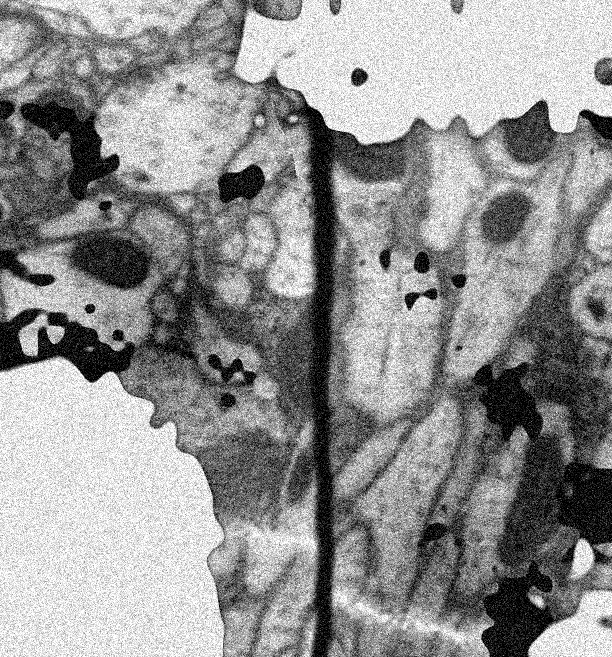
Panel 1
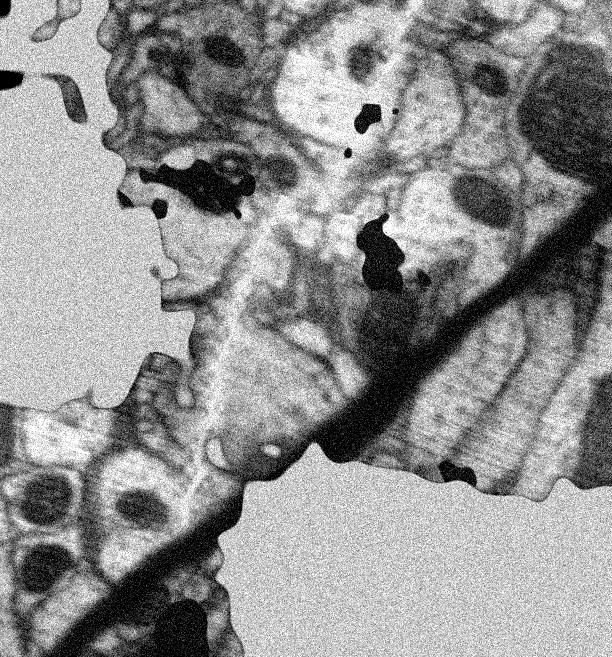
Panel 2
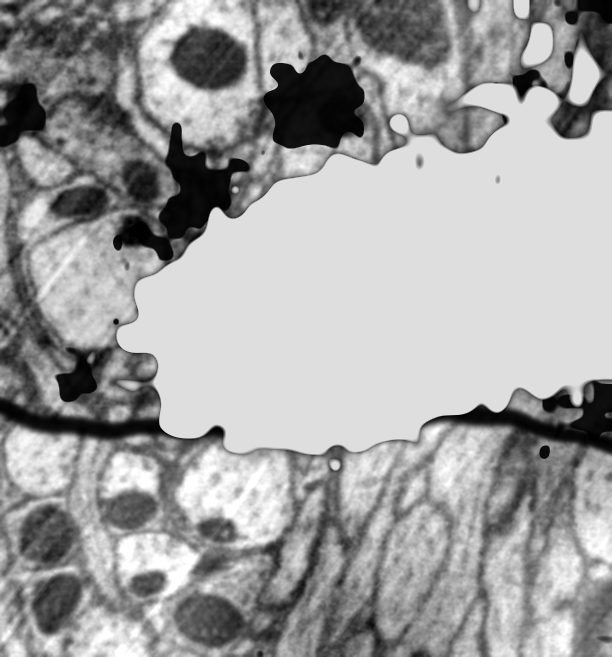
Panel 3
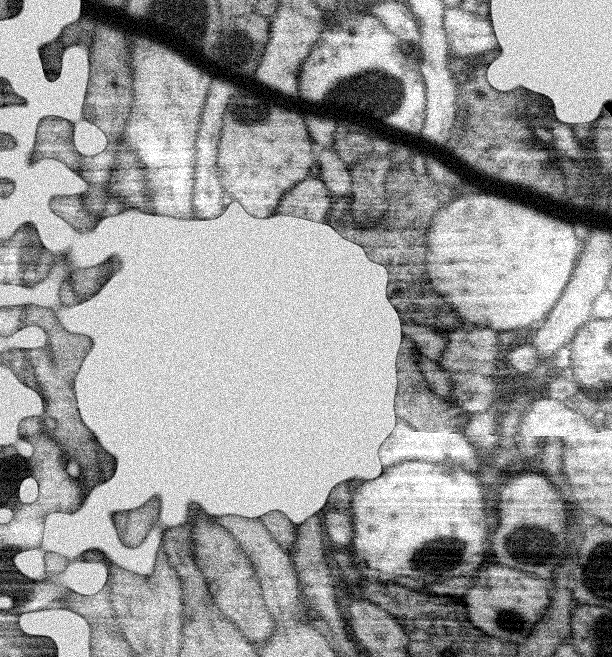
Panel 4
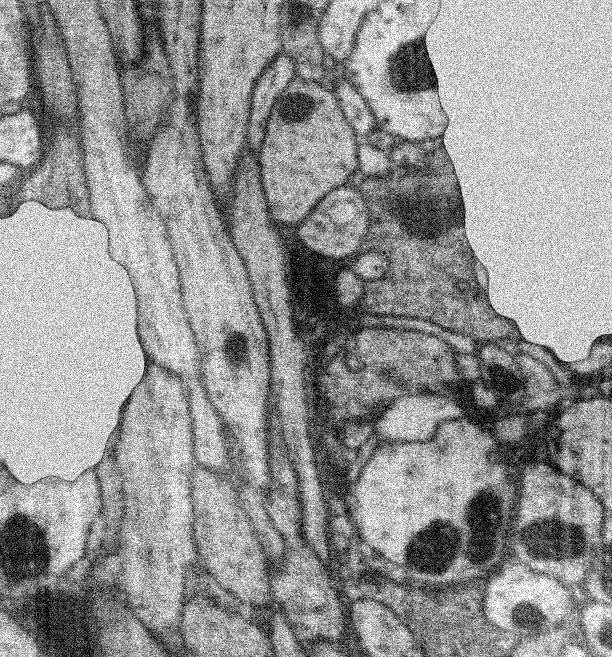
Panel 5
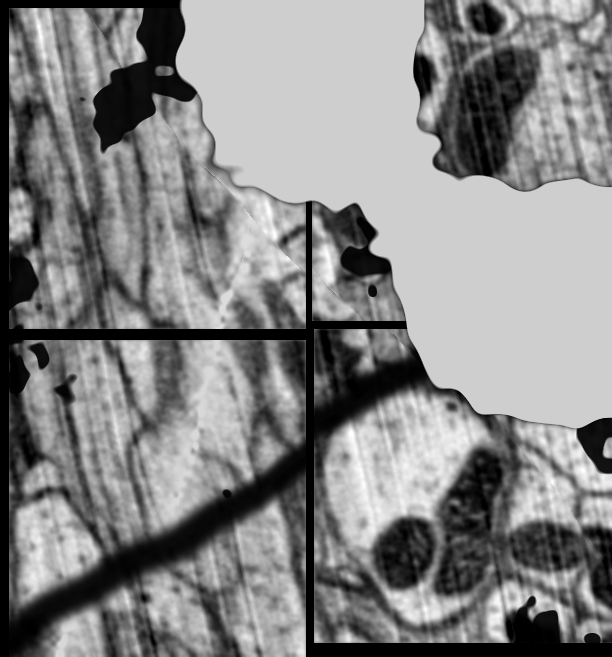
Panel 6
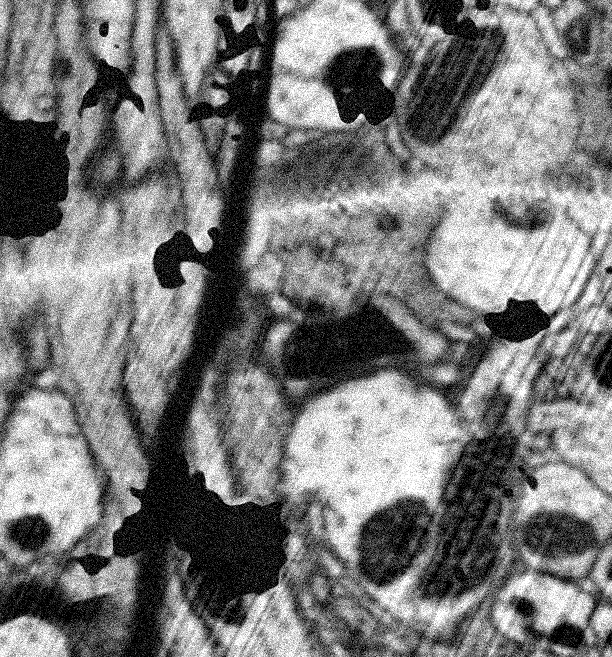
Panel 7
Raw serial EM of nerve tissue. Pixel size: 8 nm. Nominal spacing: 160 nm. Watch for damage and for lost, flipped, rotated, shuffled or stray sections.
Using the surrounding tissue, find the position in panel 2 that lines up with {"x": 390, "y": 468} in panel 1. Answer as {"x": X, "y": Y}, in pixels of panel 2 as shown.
{"x": 441, "y": 382}

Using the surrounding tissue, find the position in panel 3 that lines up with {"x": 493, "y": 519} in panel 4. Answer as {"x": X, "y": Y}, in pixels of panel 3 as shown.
{"x": 158, "y": 482}

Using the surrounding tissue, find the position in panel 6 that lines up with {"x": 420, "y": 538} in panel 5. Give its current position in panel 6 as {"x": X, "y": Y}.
{"x": 398, "y": 547}

